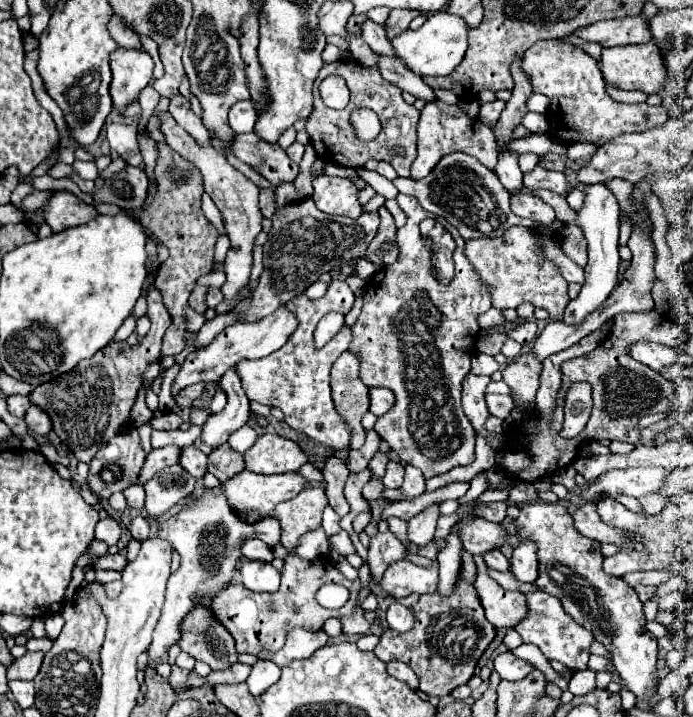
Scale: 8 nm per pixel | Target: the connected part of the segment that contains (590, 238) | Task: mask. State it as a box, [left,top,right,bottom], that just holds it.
[564,183,620,323]

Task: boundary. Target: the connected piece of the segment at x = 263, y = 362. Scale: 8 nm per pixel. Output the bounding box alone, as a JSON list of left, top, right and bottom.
[236,279,354,451]

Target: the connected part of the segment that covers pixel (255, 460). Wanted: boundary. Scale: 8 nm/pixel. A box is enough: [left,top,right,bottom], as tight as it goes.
[244,433,308,475]

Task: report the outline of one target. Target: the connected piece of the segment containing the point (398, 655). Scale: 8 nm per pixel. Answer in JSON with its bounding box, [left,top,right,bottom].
[374,549,496,697]

